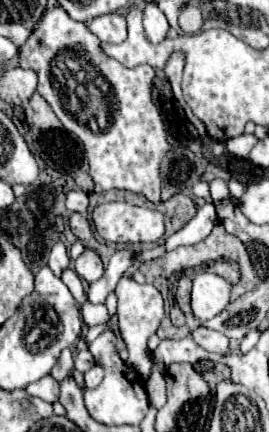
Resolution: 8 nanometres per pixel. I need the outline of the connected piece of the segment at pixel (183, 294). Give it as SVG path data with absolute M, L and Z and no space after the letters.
M182 276L182 278L178 280L178 290L176 290L176 302L178 302L178 306L182 308L182 312L184 312L186 318L186 326L188 326L190 330L198 326L198 320L194 318L194 314L192 314L190 305L191 288L192 280L188 278L188 276Z

